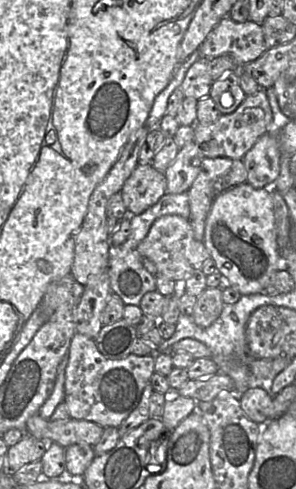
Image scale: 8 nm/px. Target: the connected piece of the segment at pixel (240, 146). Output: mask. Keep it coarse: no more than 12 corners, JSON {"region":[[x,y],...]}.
{"region":[[266,89],[246,96],[233,113],[195,123],[206,158],[241,160],[269,131]]}

